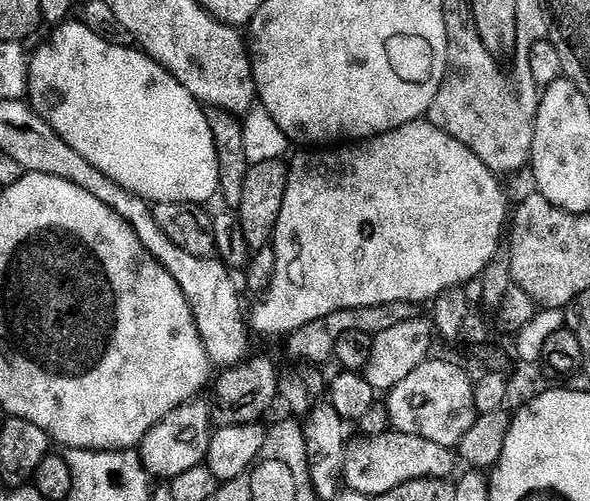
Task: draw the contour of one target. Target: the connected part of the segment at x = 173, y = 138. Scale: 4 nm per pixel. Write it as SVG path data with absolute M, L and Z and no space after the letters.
M67 19L59 25L53 26L52 34L39 47L28 61L28 104L37 116L50 125L54 134L68 147L74 149L86 159L92 167L99 169L104 176L114 181L120 188L142 198L147 203L159 205L192 205L201 206L201 201L210 201L219 196L221 183L221 167L218 165L217 148L214 146L213 133L209 129L207 114L203 106L194 100L194 96L183 87L163 65L155 63L148 54L137 47L107 41L97 37L81 20Z

